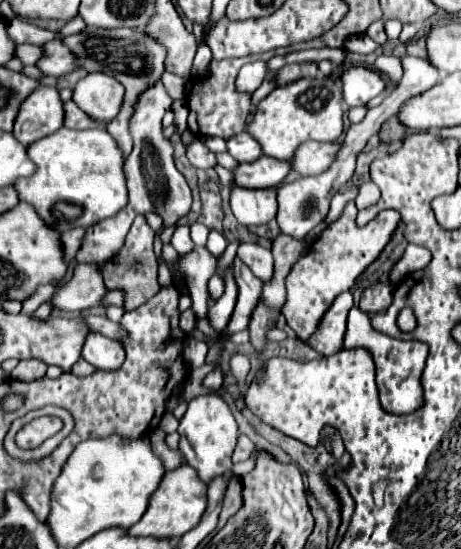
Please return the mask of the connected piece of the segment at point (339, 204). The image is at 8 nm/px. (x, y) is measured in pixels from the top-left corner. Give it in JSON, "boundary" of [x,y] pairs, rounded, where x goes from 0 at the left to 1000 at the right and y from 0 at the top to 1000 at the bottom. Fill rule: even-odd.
{"boundary":[[[755,344],[755,348],[746,348],[746,352],[733,352],[733,355],[720,362],[720,377],[716,377],[716,388],[711,388],[711,395],[707,395],[707,406],[729,403],[729,399],[738,395],[746,373],[751,373],[759,362],[768,362],[772,352],[777,352],[777,344]]]}

